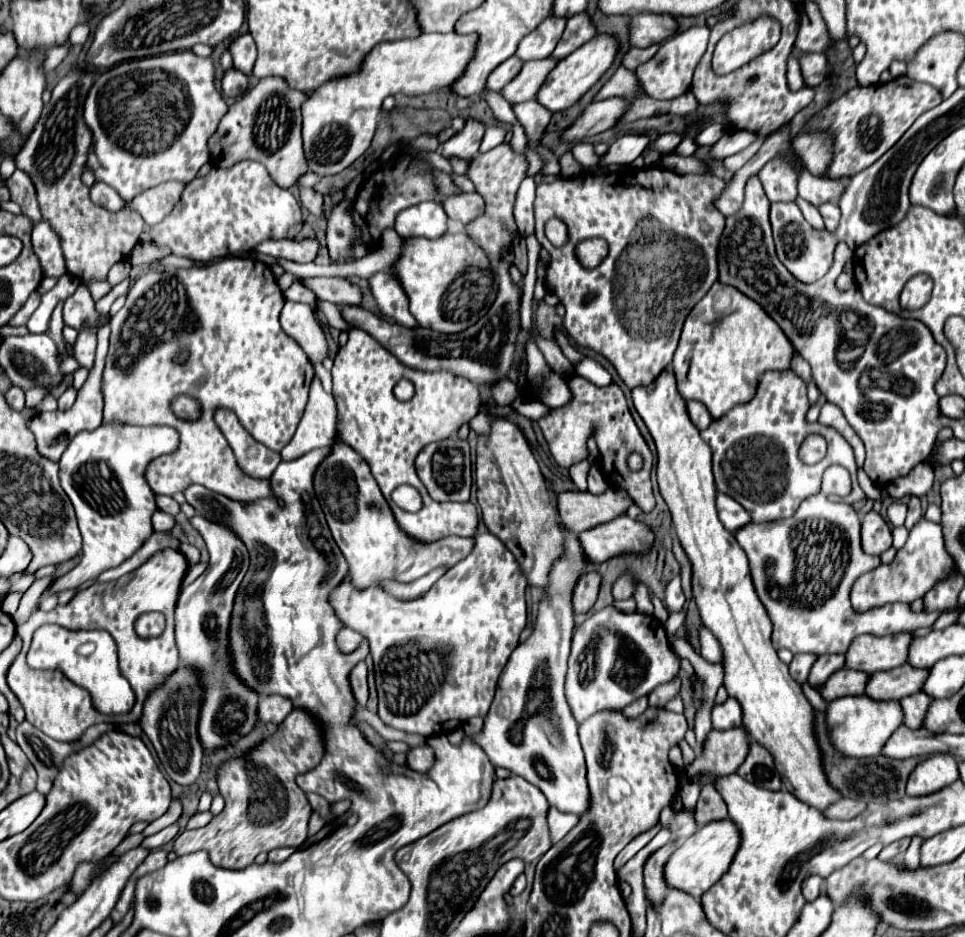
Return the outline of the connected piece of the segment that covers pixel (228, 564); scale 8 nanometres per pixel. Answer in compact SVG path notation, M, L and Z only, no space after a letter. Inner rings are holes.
M194 516L192 526L204 536L210 564L190 586L182 588L176 602L176 644L180 650L180 660L186 666L198 670L204 684L204 704L200 712L200 742L206 752L214 752L216 748L228 746L238 738L246 736L256 724L256 706L258 694L246 688L230 670L230 654L228 654L228 624L232 602L236 590L250 566L248 548L244 542L228 528L226 524L216 524L212 520L204 520L204 516Z

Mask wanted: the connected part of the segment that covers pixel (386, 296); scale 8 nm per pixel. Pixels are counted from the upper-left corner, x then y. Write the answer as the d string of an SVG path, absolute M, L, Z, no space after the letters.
M386 272L374 274L370 278L370 288L372 288L372 294L374 294L374 298L380 306L380 312L384 316L392 318L396 324L406 326L406 328L420 326L408 310L408 298L404 296L402 286L398 284L398 280L390 272L388 274Z

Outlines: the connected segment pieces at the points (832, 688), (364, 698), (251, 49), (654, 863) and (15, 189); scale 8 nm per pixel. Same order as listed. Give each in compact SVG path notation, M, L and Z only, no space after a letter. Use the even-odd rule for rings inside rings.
M842 668L840 672L834 672L824 682L824 692L820 692L820 696L826 702L832 702L832 700L842 698L842 696L860 696L860 694L864 694L866 680L868 680L868 674Z
M366 662L356 664L352 674L350 674L350 684L352 684L352 690L354 690L354 698L356 698L356 702L360 706L366 706L366 702L368 702L368 682L366 682L366 676L368 676Z
M250 32L234 38L230 42L230 54L234 58L234 66L238 70L242 70L244 74L250 74L252 72L252 66L254 66L254 60L256 60L256 44L250 36Z
M668 842L662 848L658 848L656 852L652 852L652 856L648 856L648 864L644 864L644 884L646 884L646 894L650 898L650 902L654 906L660 906L664 892L668 890L666 882L664 882L664 864L668 860L668 856L680 846L680 842Z
M16 170L8 180L6 180L6 186L10 190L10 196L16 204L20 204L22 208L22 214L30 216L34 220L34 224L42 218L40 216L40 206L38 206L38 200L36 200L36 188L30 180L30 176L22 170Z

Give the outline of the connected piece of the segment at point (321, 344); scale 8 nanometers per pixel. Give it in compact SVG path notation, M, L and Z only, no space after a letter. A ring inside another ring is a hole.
M286 302L280 314L280 324L284 332L300 344L300 348L308 354L310 362L322 362L326 358L328 346L324 332L314 316L314 312L300 302Z

